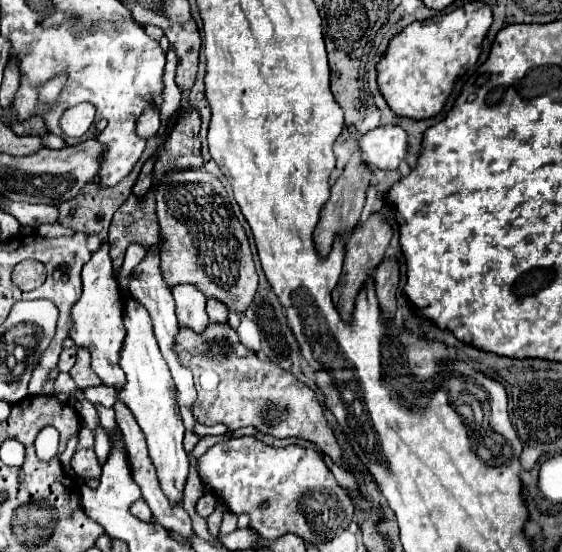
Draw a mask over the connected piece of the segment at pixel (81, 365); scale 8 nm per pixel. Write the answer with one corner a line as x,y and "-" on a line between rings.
79,348
77,350
77,356
75,356
75,366
71,368
71,378
75,380
75,384
79,388
87,388
87,386
99,386
101,380
97,378
97,374
91,370
89,366
89,350
87,348

